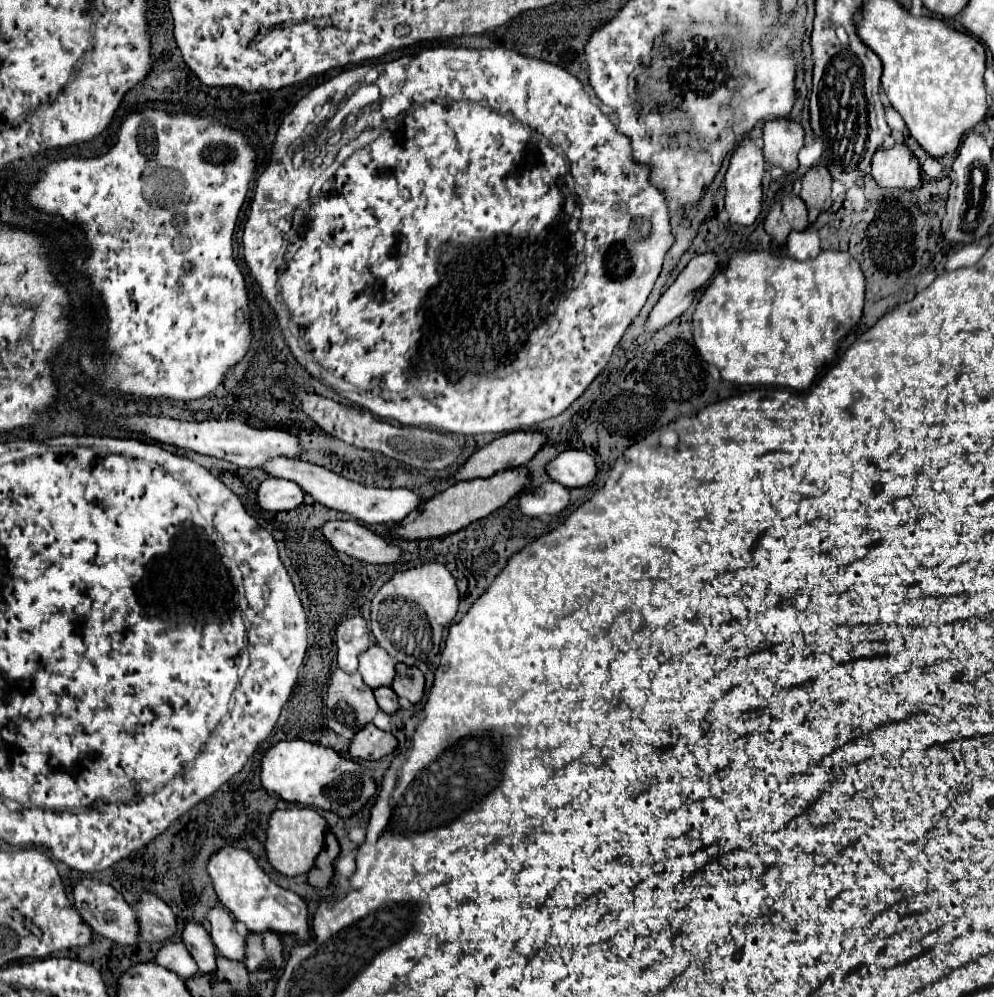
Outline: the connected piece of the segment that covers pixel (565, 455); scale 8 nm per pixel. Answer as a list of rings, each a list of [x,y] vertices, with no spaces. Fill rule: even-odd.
[[[566,450],[546,464],[546,474],[566,488],[578,488],[594,480],[596,464],[582,450]]]

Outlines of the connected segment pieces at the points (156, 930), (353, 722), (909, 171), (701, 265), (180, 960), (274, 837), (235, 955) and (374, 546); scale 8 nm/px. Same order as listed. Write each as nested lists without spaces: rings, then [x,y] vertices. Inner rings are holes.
[[[154,892],[140,894],[136,916],[140,938],[146,942],[166,942],[176,932],[176,916]]]
[[[336,670],[330,678],[328,700],[326,700],[326,720],[328,726],[344,736],[352,738],[352,730],[360,730],[364,724],[372,722],[378,712],[378,704],[374,700],[372,688],[366,688],[362,676],[358,672],[346,674],[344,670]]]
[[[880,148],[872,158],[872,176],[884,188],[920,188],[920,164],[910,148]]]
[[[702,254],[688,262],[688,266],[678,274],[674,284],[660,296],[656,306],[646,318],[644,330],[656,332],[680,316],[694,300],[694,294],[704,288],[714,274],[718,260],[714,254]]]
[[[180,940],[166,942],[156,954],[156,962],[178,974],[182,980],[188,980],[190,976],[198,974],[198,966],[194,964],[194,958],[190,956],[190,952]]]
[[[292,806],[286,810],[274,810],[268,820],[266,828],[266,856],[272,868],[284,876],[298,876],[306,874],[322,850],[324,844],[324,830],[326,830],[326,820],[314,810],[306,806]]]
[[[210,908],[206,922],[218,952],[228,960],[244,960],[244,936],[238,934],[230,914],[224,908]]]
[[[328,520],[320,526],[320,530],[338,552],[344,552],[352,558],[370,564],[390,564],[400,558],[400,548],[382,536],[372,534],[354,520]]]

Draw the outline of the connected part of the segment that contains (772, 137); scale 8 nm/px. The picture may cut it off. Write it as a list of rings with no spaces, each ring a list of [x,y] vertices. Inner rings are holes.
[[[776,118],[764,124],[764,158],[786,172],[798,168],[798,150],[804,146],[804,128],[792,118]]]

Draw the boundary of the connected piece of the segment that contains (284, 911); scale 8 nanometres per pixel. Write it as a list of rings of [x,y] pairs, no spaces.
[[[224,846],[214,852],[208,860],[208,874],[212,878],[212,886],[218,894],[218,900],[226,910],[230,910],[236,920],[244,922],[252,932],[280,932],[280,934],[294,934],[300,940],[308,940],[308,910],[306,902],[284,888],[278,888],[258,866],[254,856],[248,850]]]

